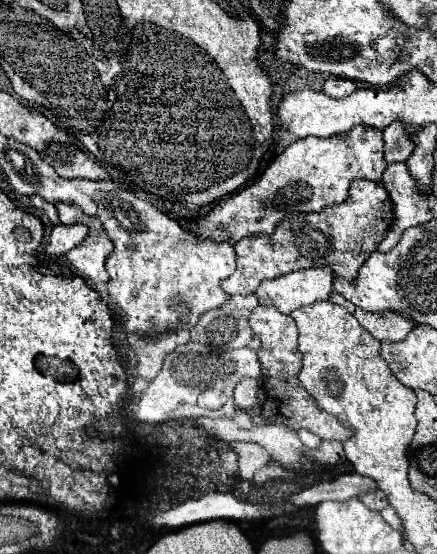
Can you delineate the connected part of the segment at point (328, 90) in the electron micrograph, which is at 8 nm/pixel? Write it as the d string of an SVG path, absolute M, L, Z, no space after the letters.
M330 76L330 78L324 80L324 84L322 84L322 92L328 94L328 96L332 96L332 98L344 98L344 96L350 96L354 90L356 90L354 80L338 78L338 76Z

